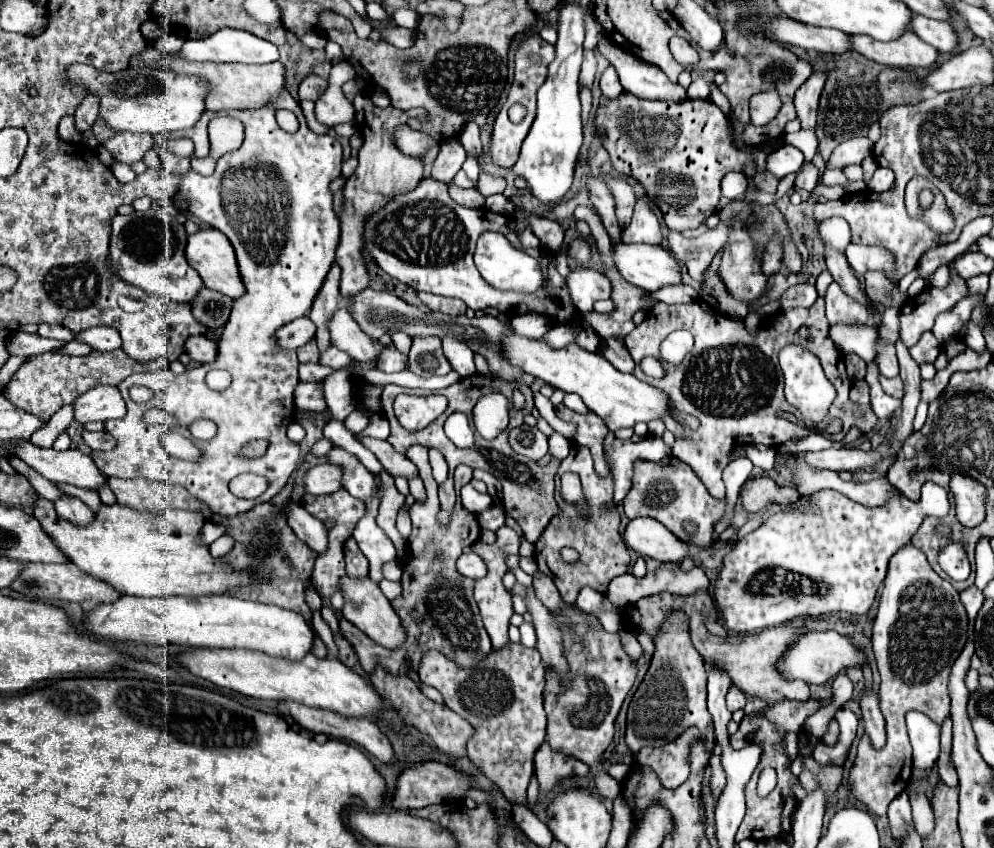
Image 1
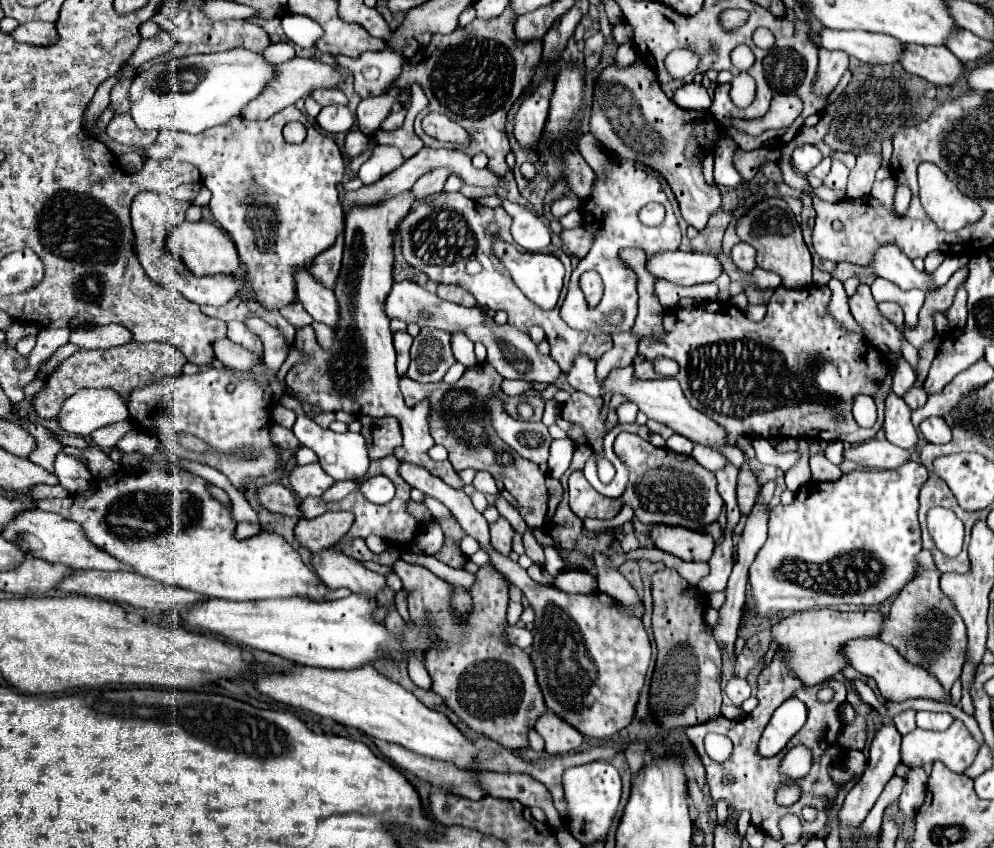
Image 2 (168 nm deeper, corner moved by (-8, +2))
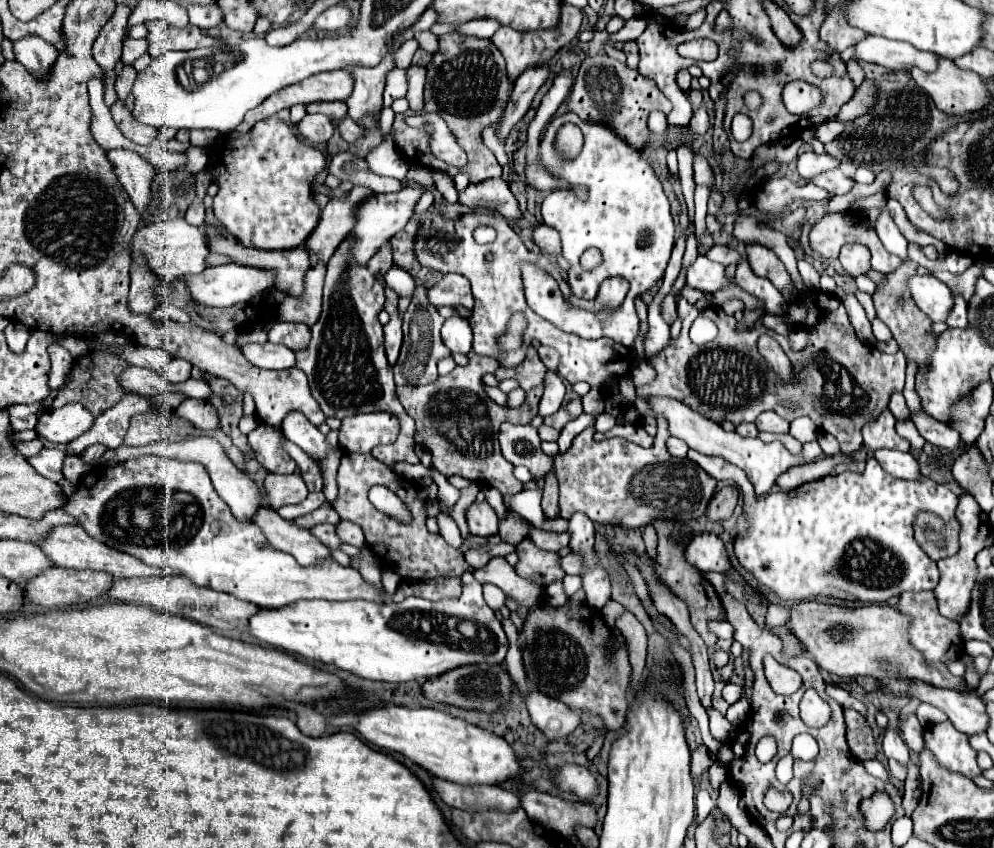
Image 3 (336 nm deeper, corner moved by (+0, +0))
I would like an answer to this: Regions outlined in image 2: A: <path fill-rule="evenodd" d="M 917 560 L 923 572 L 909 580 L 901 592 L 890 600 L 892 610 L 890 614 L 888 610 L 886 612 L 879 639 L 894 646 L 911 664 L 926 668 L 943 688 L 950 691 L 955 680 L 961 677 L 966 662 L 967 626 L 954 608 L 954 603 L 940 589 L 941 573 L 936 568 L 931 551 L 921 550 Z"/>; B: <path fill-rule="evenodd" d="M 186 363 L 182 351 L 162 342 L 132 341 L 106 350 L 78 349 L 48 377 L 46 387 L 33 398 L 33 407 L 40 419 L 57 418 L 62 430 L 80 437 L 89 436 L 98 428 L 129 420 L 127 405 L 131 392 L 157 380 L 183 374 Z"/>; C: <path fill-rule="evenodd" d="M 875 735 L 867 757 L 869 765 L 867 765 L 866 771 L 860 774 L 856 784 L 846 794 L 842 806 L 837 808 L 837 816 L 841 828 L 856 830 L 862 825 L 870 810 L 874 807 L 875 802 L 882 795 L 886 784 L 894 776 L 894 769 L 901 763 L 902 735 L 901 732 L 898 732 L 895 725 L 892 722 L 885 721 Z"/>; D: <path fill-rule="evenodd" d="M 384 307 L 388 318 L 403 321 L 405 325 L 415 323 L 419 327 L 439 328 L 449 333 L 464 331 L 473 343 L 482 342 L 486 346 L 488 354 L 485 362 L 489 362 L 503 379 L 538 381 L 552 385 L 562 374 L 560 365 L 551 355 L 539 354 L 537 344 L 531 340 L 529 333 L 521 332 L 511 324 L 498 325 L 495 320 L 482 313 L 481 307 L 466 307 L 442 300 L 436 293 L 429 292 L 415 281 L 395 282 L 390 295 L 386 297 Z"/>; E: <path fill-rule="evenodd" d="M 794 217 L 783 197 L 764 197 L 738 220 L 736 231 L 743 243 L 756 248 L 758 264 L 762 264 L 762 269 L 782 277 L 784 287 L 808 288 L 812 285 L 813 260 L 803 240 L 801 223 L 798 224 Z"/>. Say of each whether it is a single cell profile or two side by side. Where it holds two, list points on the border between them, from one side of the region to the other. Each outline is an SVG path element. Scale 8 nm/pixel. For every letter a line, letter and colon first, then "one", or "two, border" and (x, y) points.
A: one
B: two, border (126, 405), (113, 389), (103, 387), (82, 388), (70, 395), (61, 404), (57, 417)
C: one
D: one
E: one

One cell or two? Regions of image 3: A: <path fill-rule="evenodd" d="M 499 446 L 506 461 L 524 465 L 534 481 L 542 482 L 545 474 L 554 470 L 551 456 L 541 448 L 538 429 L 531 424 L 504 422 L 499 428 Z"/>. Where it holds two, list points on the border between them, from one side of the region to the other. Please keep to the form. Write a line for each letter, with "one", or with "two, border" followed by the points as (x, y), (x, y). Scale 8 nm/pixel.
A: one

